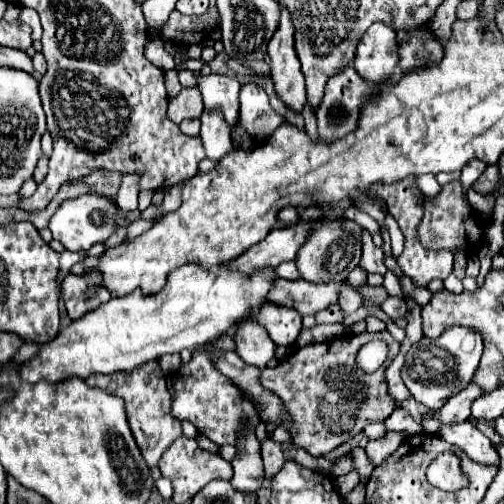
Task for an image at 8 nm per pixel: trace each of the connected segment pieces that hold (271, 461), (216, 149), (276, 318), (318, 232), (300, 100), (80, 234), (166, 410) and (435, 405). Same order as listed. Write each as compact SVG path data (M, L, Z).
M263 441L261 443L261 457L265 463L265 479L271 481L271 477L275 477L275 473L279 473L279 469L283 467L283 451L279 443L273 441Z
M203 111L201 115L201 141L205 153L211 161L219 161L227 151L233 149L231 145L231 125L223 119L219 111Z
M267 301L257 317L259 325L263 325L275 345L293 345L301 331L301 313L295 309L287 309L285 305L275 305Z
M341 219L329 223L319 223L313 227L309 241L299 249L295 263L303 279L311 283L329 283L329 281L343 281L347 279L349 271L355 269L355 263L361 259L361 235L363 227L351 219Z
M281 5L281 19L275 35L269 41L265 63L271 67L277 95L293 111L301 111L305 105L305 81L295 57L295 27L291 11Z
M85 193L83 197L63 201L57 213L49 221L53 239L61 241L69 251L87 251L97 243L105 243L119 229L121 209L115 199L103 197L99 193Z
M157 361L139 365L139 369L135 369L131 373L111 373L111 375L93 373L85 381L87 381L87 385L101 387L103 391L117 395L125 401L125 411L127 411L127 421L129 421L131 433L149 467L155 467L159 463L163 451L167 451L167 447L177 437L181 437L181 421L175 421L175 417L171 415L171 393L167 387L167 379Z
M451 327L439 339L423 337L419 343L411 345L405 355L405 365L401 369L401 379L409 393L429 409L441 409L449 397L467 387L479 365L483 351L483 339L477 331L467 327Z

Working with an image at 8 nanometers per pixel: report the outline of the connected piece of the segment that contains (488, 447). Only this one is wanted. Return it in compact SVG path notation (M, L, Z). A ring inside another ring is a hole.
M467 419L461 425L451 425L451 427L443 427L439 431L439 437L445 439L447 443L451 443L453 447L461 449L469 459L477 461L477 463L487 463L487 465L499 465L501 457L495 449L495 445L491 443L491 439L487 439L475 425L477 421Z

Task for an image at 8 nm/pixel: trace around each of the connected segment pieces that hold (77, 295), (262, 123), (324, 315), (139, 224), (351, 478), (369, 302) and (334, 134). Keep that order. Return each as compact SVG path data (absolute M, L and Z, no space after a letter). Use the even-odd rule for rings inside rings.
M97 269L85 271L83 275L69 273L63 279L61 287L63 287L65 307L67 307L67 313L71 319L79 319L87 311L97 309L99 305L103 305L111 299L109 289L103 289Z
M247 83L239 93L239 121L247 133L273 133L275 127L281 125L285 118L275 113L269 105L269 97L263 87L255 83Z
M334 303L331 307L325 309L325 311L319 311L315 315L315 321L317 323L337 323L337 321L343 321L343 315L339 311L339 303Z
M162 215L157 216L153 221L145 220L145 219L137 219L130 223L130 225L127 227L127 237L124 240L124 242L128 241L129 238L133 237L136 238L137 236L141 235L147 229L150 229L155 221L157 219L160 219Z
M352 470L345 476L335 477L333 483L338 493L345 497L345 495L350 493L360 483L360 478L358 473L355 470Z
M365 283L365 285L357 287L357 293L359 293L359 295L363 297L363 301L365 301L363 307L381 307L381 305L389 299L389 293L385 291L383 285L373 287L373 285Z
M353 65L343 69L343 73L335 73L335 77L331 77L331 81L327 81L323 101L319 103L319 109L315 111L317 125L319 125L319 137L325 141L335 141L335 139L341 139L347 133L351 133L357 127L357 117L359 117L359 109L361 109L363 101L367 97L371 97L375 93L375 89L377 89L375 85L371 85L369 81L363 81L359 77L359 73L355 73Z

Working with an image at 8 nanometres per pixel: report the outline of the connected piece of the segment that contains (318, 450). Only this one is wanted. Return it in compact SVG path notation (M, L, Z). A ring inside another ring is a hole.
M379 331L375 335L341 335L325 343L311 343L291 353L281 361L279 367L263 369L261 385L279 395L291 413L293 425L289 433L293 443L307 449L311 455L321 457L361 433L365 425L383 421L391 415L395 407L387 393L385 369L397 357L399 347L401 345L387 331ZM371 339L383 339L389 345L389 355L375 373L367 375L355 369L355 353L363 343Z

